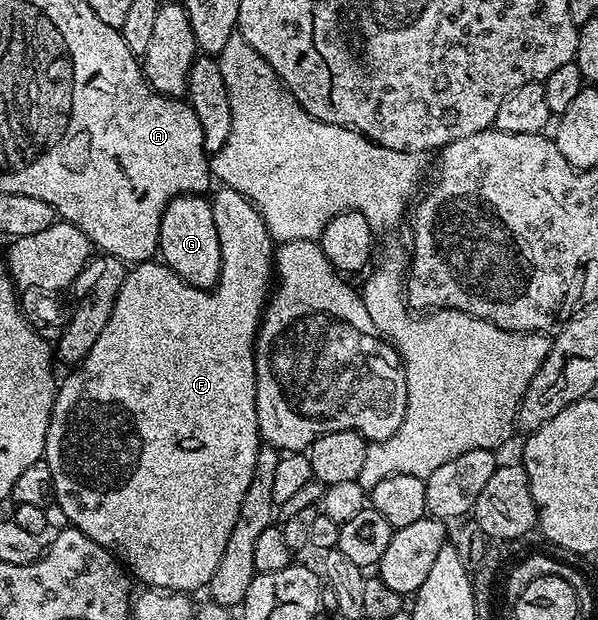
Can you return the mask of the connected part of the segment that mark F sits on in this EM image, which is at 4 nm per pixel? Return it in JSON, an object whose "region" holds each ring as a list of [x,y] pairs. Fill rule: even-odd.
{"region":[[[220,186],[215,189],[215,192],[216,196],[211,197],[212,213],[214,214],[214,226],[218,230],[218,242],[222,250],[222,270],[215,287],[210,289],[195,288],[187,284],[177,272],[170,270],[167,264],[157,262],[155,259],[145,260],[143,264],[135,265],[124,277],[122,290],[118,290],[116,305],[106,322],[106,326],[102,326],[102,334],[98,334],[98,342],[94,342],[94,346],[90,346],[90,354],[86,354],[86,358],[69,371],[72,373],[65,380],[63,377],[59,381],[56,389],[56,401],[50,414],[50,426],[46,430],[46,446],[42,457],[50,466],[52,496],[58,506],[62,508],[63,513],[66,514],[71,527],[82,530],[82,534],[86,534],[94,542],[98,542],[103,548],[107,548],[109,552],[115,554],[119,563],[123,564],[125,569],[137,581],[139,581],[138,579],[141,580],[141,585],[150,588],[164,588],[168,592],[182,592],[185,594],[196,594],[199,588],[200,591],[207,589],[214,570],[218,570],[218,562],[222,562],[222,554],[226,550],[226,538],[230,538],[230,530],[234,530],[234,522],[238,522],[238,506],[242,506],[242,497],[246,494],[246,486],[250,486],[250,478],[254,474],[254,462],[258,458],[258,450],[262,447],[260,427],[258,426],[258,410],[256,409],[256,331],[260,329],[262,309],[268,303],[270,289],[274,284],[274,241],[272,235],[268,232],[268,227],[264,225],[262,214],[246,197],[238,194],[238,190]]]}

